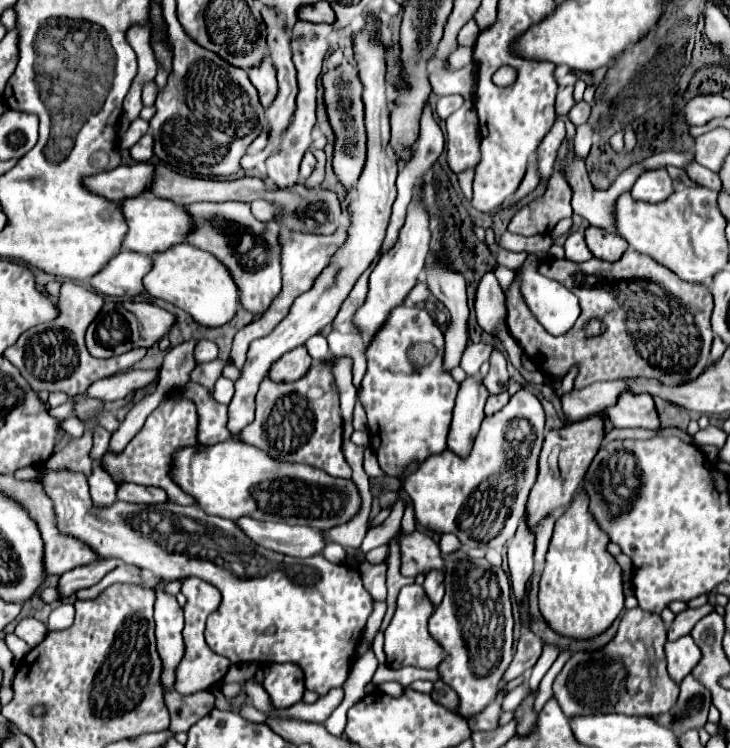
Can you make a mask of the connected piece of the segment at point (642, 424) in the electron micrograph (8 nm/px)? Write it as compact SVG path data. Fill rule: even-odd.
M623 392L615 406L605 410L615 428L659 428L659 414L651 394Z

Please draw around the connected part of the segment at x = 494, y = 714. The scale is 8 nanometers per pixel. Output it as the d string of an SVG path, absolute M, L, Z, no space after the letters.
M497 696L493 700L493 704L489 704L483 712L477 712L475 716L469 716L469 728L475 730L495 730L497 728L497 718L501 712L501 700L503 696Z

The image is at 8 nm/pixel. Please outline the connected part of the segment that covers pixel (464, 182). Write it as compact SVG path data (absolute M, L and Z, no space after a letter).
M467 170L467 172L459 174L459 186L461 186L467 200L471 200L471 194L473 194L471 192L471 182L473 182L473 170Z

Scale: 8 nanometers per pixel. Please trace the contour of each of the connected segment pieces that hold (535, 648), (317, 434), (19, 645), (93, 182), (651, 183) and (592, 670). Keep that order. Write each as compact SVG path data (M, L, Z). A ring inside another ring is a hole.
M523 628L519 644L517 644L517 652L515 652L509 668L503 674L503 682L511 682L517 676L521 676L523 672L531 670L535 666L537 658L541 656L541 650L543 650L541 640L533 632L529 632L527 628Z
M319 362L309 368L309 372L295 380L277 384L271 378L265 378L259 384L259 392L255 396L255 420L239 434L239 440L245 444L253 444L265 450L271 458L281 462L295 462L295 464L309 464L319 468L335 478L351 478L351 468L343 456L341 442L343 442L343 420L339 412L339 392L335 390L335 378L331 372L331 362Z
M7 634L7 638L5 638L5 642L7 642L7 648L13 652L13 656L17 658L17 660L21 660L31 648L29 648L29 644L25 644L21 638L17 638L15 634Z
M143 162L85 176L83 186L89 192L105 196L107 200L123 200L145 194L151 184L151 176L153 176L153 164Z
M665 168L645 172L635 184L633 184L633 198L645 200L645 202L663 202L673 194L673 182Z
M641 608L625 610L617 636L593 656L575 654L567 660L561 674L553 682L553 696L565 716L589 714L629 714L629 716L657 716L669 712L677 702L679 686L667 674L663 646L667 642L667 628L659 614Z

